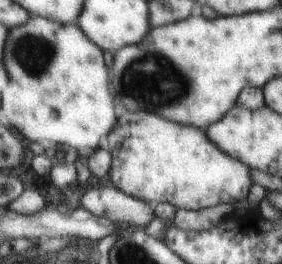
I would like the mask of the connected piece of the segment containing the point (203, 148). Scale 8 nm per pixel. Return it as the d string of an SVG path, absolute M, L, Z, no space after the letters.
M117 104L117 114L117 126L107 140L113 156L109 169L113 187L152 206L170 202L188 211L207 209L221 202L233 205L245 201L252 183L247 173L251 168L221 152L205 136L204 130L177 124L153 112L137 112L135 116L135 112L127 112L121 104Z

